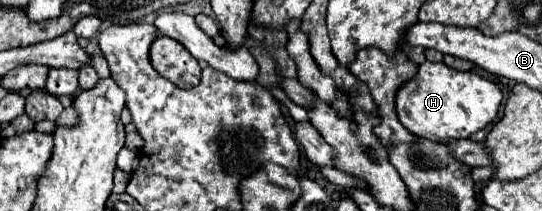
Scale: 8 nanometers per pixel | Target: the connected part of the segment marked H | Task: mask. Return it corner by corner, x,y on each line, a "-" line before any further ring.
428,60
418,66
418,74
408,84
404,84
396,96
396,112
400,122
410,132
428,140
468,138
474,132
486,128
496,118
500,104
502,92
490,80

